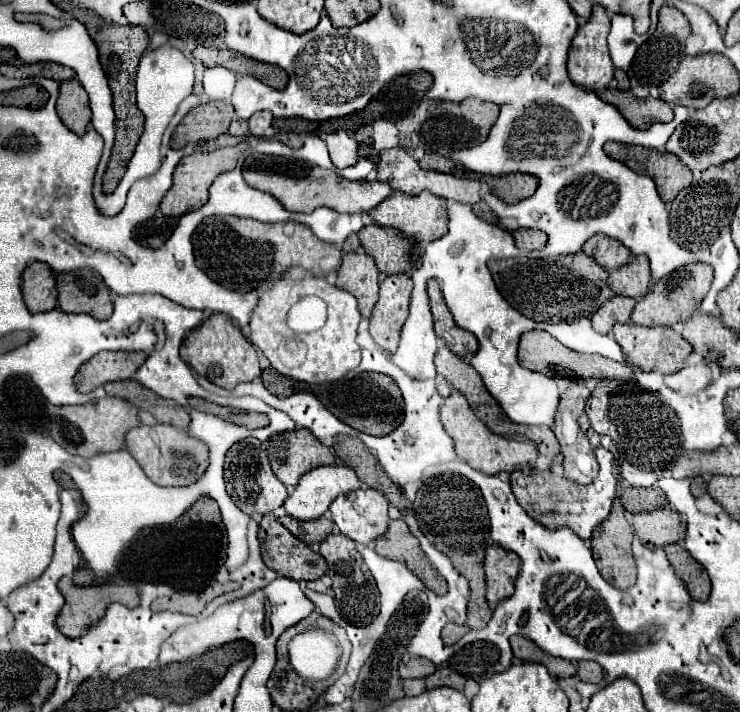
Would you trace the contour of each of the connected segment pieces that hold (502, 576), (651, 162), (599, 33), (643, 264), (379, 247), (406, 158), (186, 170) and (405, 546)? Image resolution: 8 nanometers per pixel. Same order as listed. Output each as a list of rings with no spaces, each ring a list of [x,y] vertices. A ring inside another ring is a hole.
[[[493,544],[487,548],[485,574],[487,574],[487,602],[497,604],[513,594],[515,578],[519,574],[521,560],[515,552]]]
[[[607,142],[605,152],[627,164],[631,170],[639,174],[647,174],[655,180],[657,192],[665,202],[675,200],[675,196],[691,184],[693,174],[685,164],[679,164],[677,156],[671,156],[669,152],[657,152],[643,146],[627,146],[619,142]]]
[[[595,6],[591,12],[591,20],[587,20],[587,24],[579,26],[571,48],[569,48],[569,60],[567,60],[567,72],[569,78],[577,84],[577,86],[585,86],[587,90],[593,92],[601,92],[609,86],[609,82],[613,80],[613,62],[609,58],[609,50],[607,50],[607,34],[609,34],[609,16],[607,10],[603,6]]]
[[[635,256],[623,268],[609,274],[609,288],[619,296],[641,298],[651,284],[651,270],[647,256]]]
[[[379,224],[363,226],[359,232],[361,246],[373,256],[377,268],[385,274],[411,272],[415,268],[415,256],[421,260],[421,246],[397,228]]]
[[[389,148],[389,150],[381,150],[379,152],[379,162],[377,162],[377,180],[387,182],[393,190],[405,192],[405,194],[419,194],[421,190],[429,190],[435,196],[443,196],[443,198],[451,198],[463,204],[475,204],[479,202],[479,180],[471,180],[471,178],[459,178],[455,174],[443,174],[443,172],[435,172],[435,170],[423,170],[419,166],[419,162],[403,148]]]
[[[239,142],[237,146],[227,146],[227,148],[217,148],[213,152],[193,152],[191,156],[183,156],[175,168],[173,174],[173,186],[169,188],[167,196],[161,200],[161,212],[165,216],[181,216],[193,208],[199,208],[207,202],[209,198],[209,186],[211,182],[227,170],[233,170],[241,158],[241,154],[249,148],[247,142]]]
[[[405,520],[389,522],[387,532],[375,540],[375,552],[391,560],[401,560],[435,594],[441,596],[447,592],[447,582],[429,564],[427,556],[423,556],[419,540],[411,534]]]

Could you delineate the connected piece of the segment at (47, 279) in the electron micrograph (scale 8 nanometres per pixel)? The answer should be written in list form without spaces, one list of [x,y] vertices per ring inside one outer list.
[[[33,262],[25,268],[23,298],[29,312],[47,312],[57,306],[55,274],[45,262]]]

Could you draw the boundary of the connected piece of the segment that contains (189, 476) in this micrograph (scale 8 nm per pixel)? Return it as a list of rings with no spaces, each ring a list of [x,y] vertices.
[[[167,424],[153,426],[135,426],[125,436],[125,448],[139,462],[145,474],[161,486],[185,486],[195,482],[207,468],[207,446],[191,436],[185,430],[177,430]]]

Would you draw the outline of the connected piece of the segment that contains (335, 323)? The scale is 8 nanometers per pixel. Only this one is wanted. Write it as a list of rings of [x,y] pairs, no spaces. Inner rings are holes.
[[[279,278],[269,290],[261,294],[259,304],[251,316],[251,342],[269,358],[271,368],[275,368],[279,374],[309,384],[333,384],[339,378],[343,378],[349,370],[357,368],[361,362],[361,350],[355,342],[359,320],[361,314],[357,310],[355,296],[347,294],[347,290],[331,286],[325,278]],[[309,294],[315,294],[327,302],[327,322],[323,330],[317,330],[313,334],[295,334],[287,326],[285,314],[293,302]]]

